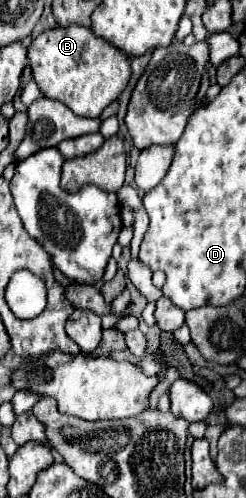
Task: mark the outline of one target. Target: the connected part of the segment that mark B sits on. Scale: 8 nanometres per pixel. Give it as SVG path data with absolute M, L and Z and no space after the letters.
M79 24L43 30L27 44L27 58L43 96L63 102L85 118L99 118L105 106L119 98L131 76L129 58Z

